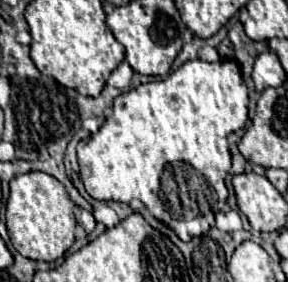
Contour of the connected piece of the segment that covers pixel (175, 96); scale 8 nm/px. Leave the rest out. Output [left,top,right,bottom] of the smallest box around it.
[77,60,247,242]

